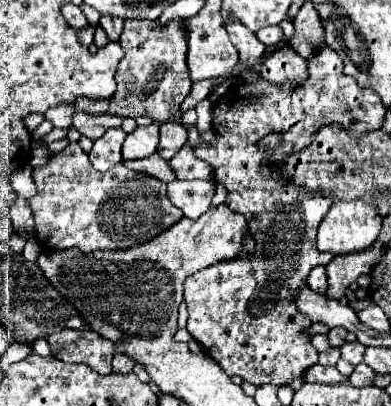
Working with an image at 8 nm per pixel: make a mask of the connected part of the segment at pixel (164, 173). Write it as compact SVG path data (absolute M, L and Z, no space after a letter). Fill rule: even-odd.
M153 153L151 157L145 157L145 159L135 159L135 161L123 161L123 165L131 171L139 171L139 173L147 173L159 181L165 181L165 183L171 183L175 177L173 177L173 171L169 169L169 163L165 159L161 159L157 153Z

